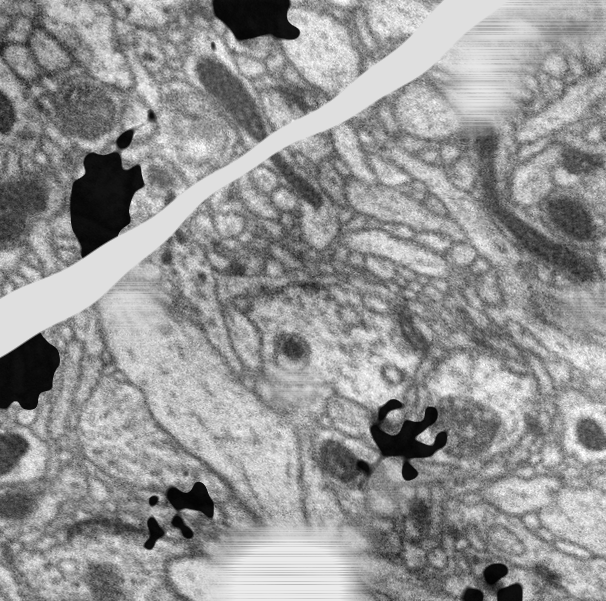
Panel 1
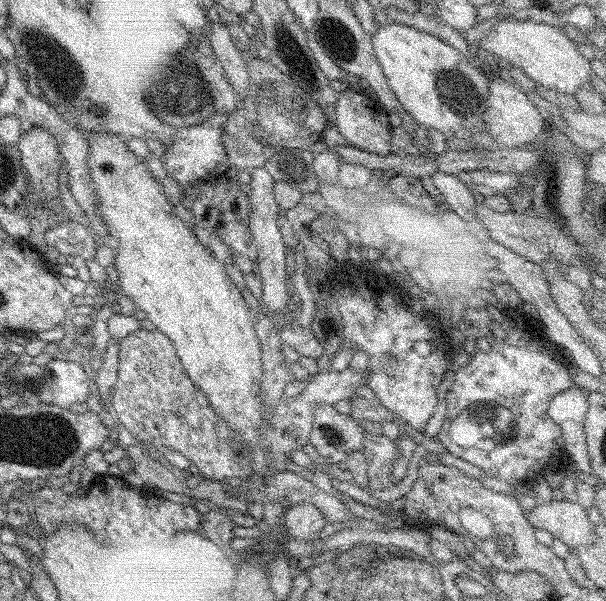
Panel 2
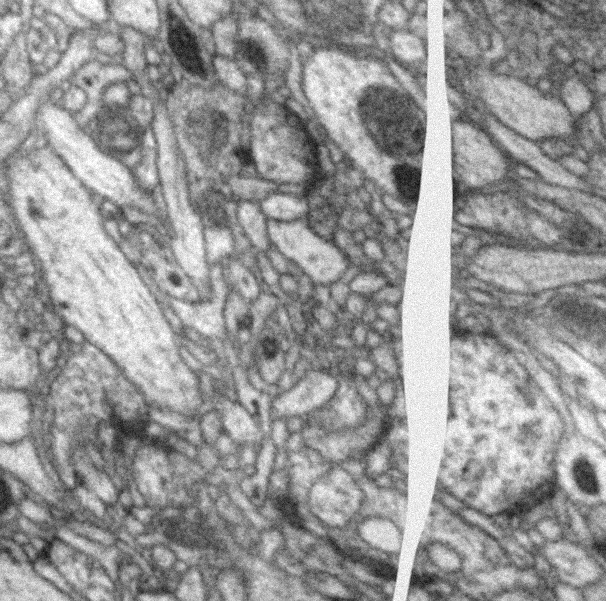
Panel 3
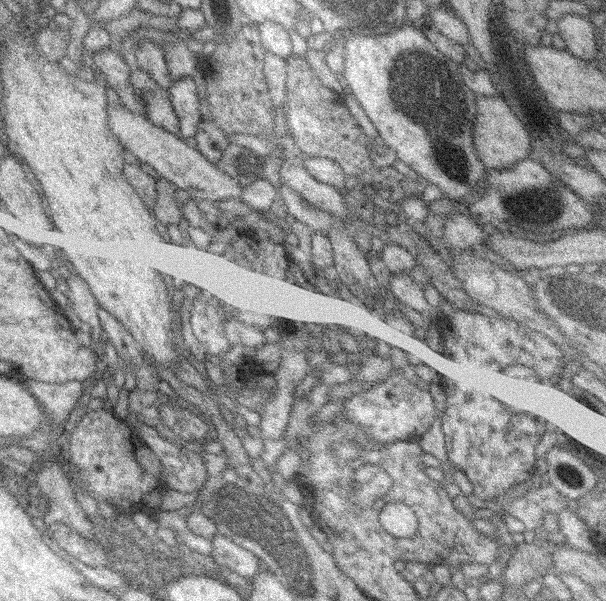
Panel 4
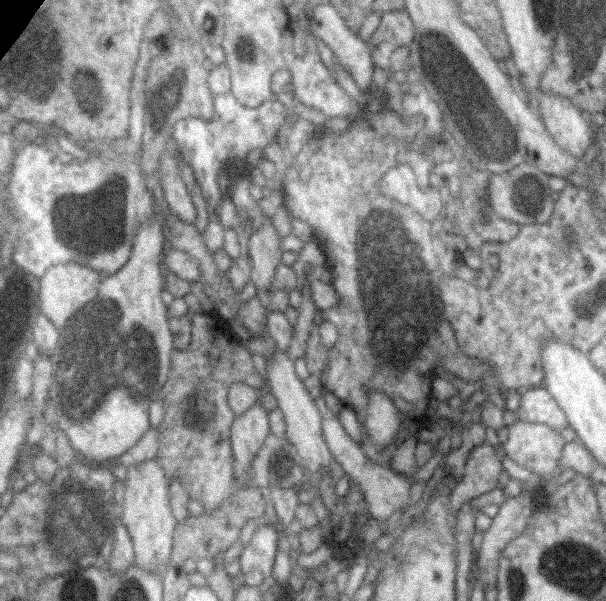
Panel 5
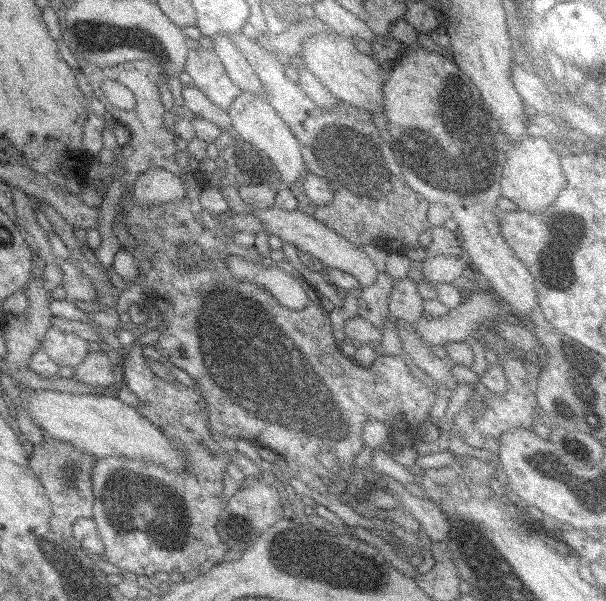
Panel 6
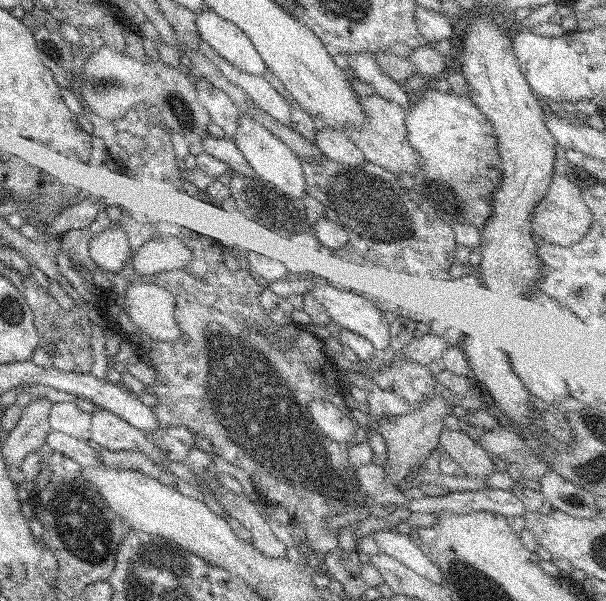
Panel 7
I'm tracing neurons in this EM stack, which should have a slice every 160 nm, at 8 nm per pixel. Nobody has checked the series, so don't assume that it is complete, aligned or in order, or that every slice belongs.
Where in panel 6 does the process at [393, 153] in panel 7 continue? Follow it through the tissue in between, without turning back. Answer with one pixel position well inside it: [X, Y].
[357, 79]

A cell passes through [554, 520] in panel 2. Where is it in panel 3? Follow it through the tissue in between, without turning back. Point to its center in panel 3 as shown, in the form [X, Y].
[575, 568]

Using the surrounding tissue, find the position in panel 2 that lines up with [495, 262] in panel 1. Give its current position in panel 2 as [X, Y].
[544, 268]

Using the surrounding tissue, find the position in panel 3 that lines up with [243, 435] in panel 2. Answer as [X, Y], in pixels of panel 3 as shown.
[182, 464]

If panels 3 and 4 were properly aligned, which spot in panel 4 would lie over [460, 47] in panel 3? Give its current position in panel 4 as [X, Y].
[468, 6]

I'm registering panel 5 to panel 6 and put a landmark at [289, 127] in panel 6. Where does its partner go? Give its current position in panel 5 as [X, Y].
[221, 467]

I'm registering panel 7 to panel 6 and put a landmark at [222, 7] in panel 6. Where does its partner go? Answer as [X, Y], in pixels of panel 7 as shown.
[229, 49]

